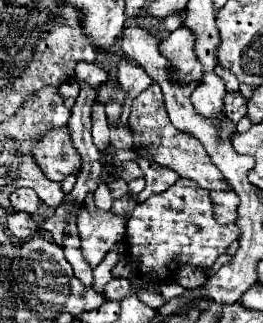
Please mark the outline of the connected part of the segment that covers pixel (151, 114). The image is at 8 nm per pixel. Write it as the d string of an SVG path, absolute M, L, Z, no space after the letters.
M152 83L146 91L142 91L138 95L138 99L132 101L132 111L128 117L128 125L132 129L132 137L134 137L134 151L148 159L154 161L162 167L168 167L172 171L176 171L180 177L190 179L194 183L198 183L204 189L226 189L226 181L222 179L222 173L218 171L218 167L210 161L210 157L204 151L204 145L190 133L176 129L166 113L166 105L164 105L164 95L158 83Z

